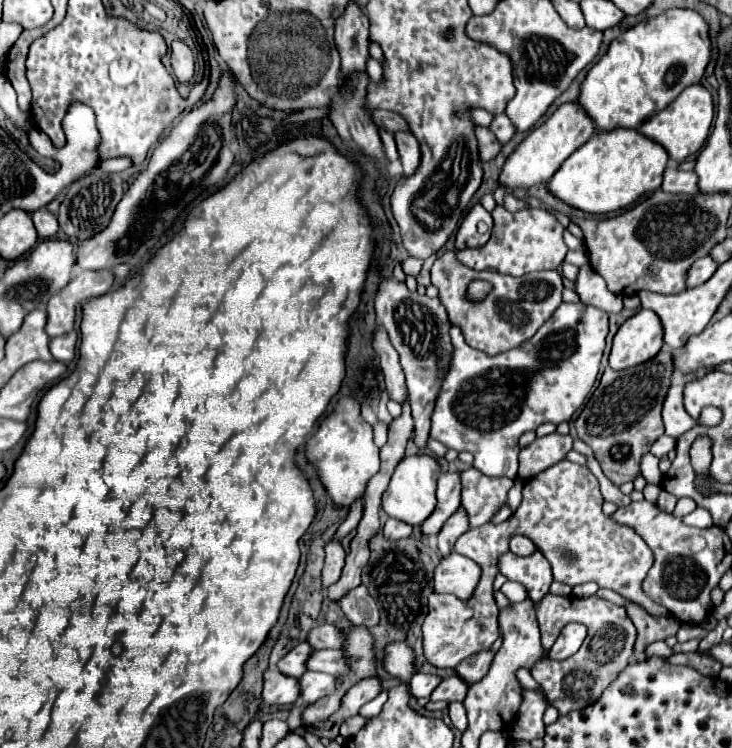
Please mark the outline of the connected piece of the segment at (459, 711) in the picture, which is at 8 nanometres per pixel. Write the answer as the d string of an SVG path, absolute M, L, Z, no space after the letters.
M461 702L449 704L449 718L451 718L451 724L453 724L457 730L465 732L465 708L463 708Z

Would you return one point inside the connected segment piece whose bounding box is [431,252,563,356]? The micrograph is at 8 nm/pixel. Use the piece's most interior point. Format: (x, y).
(513, 311)

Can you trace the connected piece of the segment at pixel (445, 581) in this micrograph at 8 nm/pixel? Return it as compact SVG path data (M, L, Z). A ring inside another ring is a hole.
M451 552L445 558L441 558L441 562L435 568L435 574L433 574L435 592L455 594L461 600L471 598L479 576L481 576L481 570L471 558Z

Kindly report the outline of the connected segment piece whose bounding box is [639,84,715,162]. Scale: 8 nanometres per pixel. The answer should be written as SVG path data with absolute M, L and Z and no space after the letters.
M693 84L681 96L677 96L665 110L661 110L659 114L643 122L639 126L639 132L659 142L669 152L669 158L683 162L687 156L699 152L701 146L705 144L709 130L711 130L711 122L713 122L713 112L715 112L713 108L715 106L713 106L711 92L705 90L701 84Z

